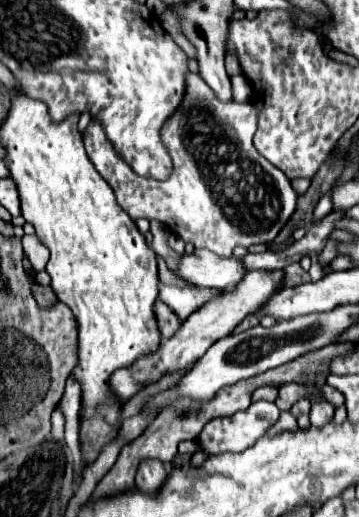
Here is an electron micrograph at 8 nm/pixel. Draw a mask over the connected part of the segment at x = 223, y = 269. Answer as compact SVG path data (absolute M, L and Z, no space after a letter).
M194 250L192 254L182 254L178 264L178 276L188 284L202 288L234 288L246 274L246 266L240 258L218 256L208 250Z

